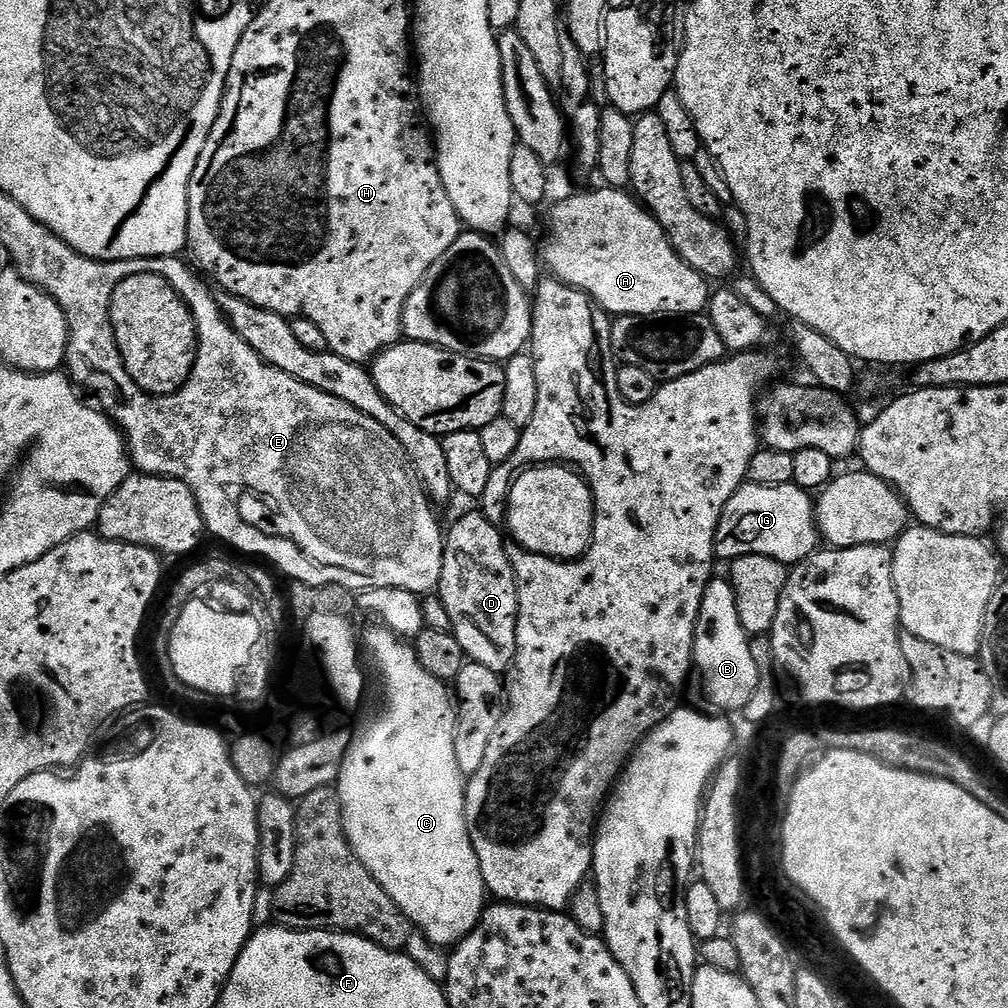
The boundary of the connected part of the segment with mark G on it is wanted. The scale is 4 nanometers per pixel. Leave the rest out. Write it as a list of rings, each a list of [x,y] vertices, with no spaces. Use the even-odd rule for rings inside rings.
[[[745,482],[726,502],[716,530],[717,561],[731,562],[739,556],[762,554],[795,566],[818,548],[814,500],[797,484],[758,486]]]

